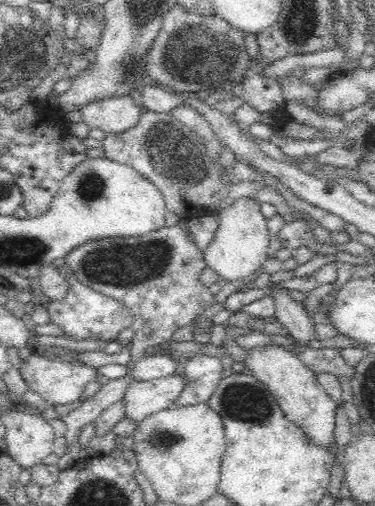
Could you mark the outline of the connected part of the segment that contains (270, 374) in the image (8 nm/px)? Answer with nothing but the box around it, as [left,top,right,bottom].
[245,345,336,448]

